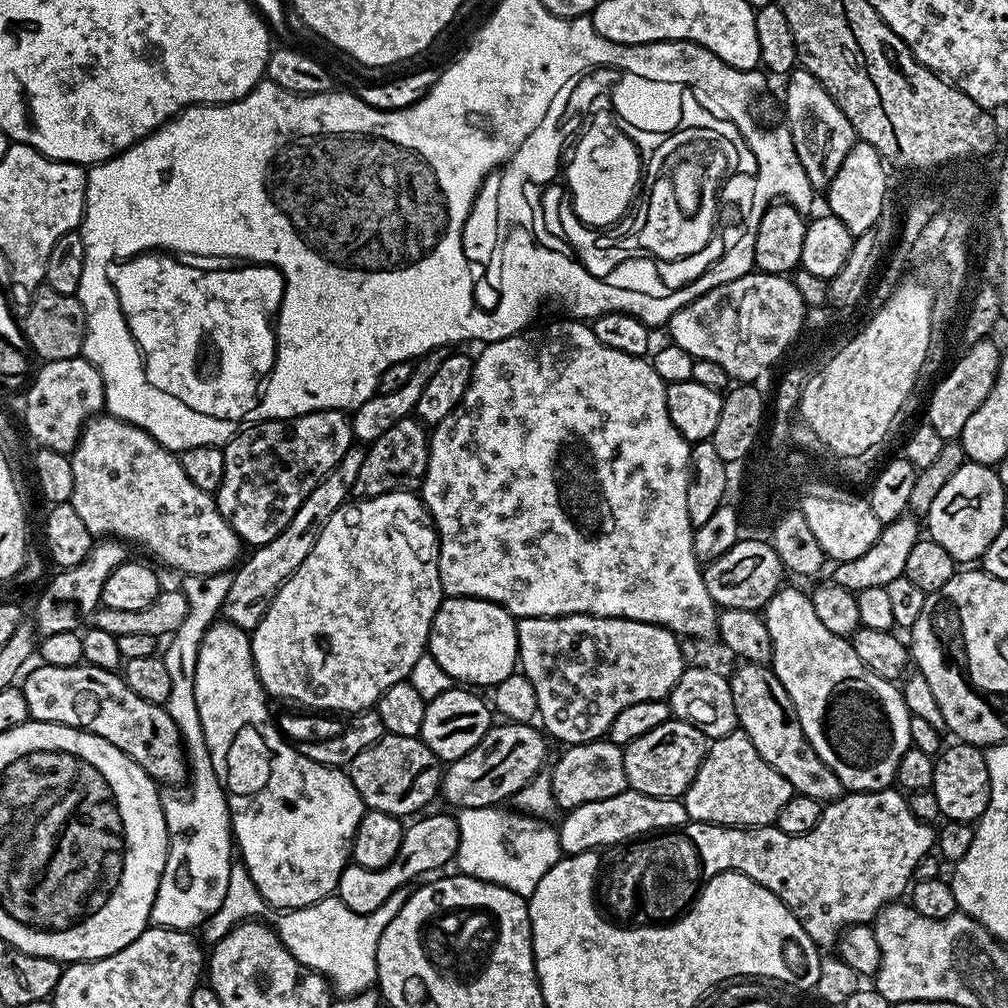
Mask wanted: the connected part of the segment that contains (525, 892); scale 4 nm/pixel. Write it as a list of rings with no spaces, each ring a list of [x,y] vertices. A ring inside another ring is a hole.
[[[504,806],[459,809],[456,821],[460,841],[454,864],[465,876],[514,890],[514,894],[527,898],[534,894],[549,870],[560,863],[560,834],[553,825],[552,828],[548,825],[551,823],[547,819],[506,809]]]

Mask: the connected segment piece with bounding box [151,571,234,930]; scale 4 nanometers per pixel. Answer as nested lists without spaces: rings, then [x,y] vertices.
[[[232,572],[205,576],[185,575],[183,580],[182,591],[188,603],[186,619],[167,641],[168,649],[163,649],[162,655],[166,670],[170,673],[170,698],[166,707],[184,739],[190,783],[187,785],[188,792],[181,796],[165,795],[162,800],[168,827],[168,857],[162,870],[158,894],[154,898],[151,923],[161,928],[196,930],[204,925],[210,914],[214,914],[214,910],[218,910],[218,906],[222,906],[234,863],[232,815],[228,813],[228,797],[212,765],[212,755],[208,752],[206,738],[202,734],[202,718],[198,718],[198,702],[194,702],[194,670],[198,666],[198,646],[208,627],[215,624],[221,615],[224,599],[230,591]]]

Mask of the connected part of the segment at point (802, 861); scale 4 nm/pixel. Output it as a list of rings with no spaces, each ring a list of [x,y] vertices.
[[[895,787],[883,788],[877,792],[850,792],[845,791],[844,795],[837,800],[824,804],[824,813],[820,815],[818,826],[814,826],[814,830],[810,830],[806,834],[786,834],[781,828],[775,826],[761,826],[759,828],[742,828],[739,826],[729,826],[726,824],[698,824],[689,822],[683,827],[688,832],[692,832],[692,836],[696,836],[694,843],[700,844],[700,852],[704,852],[704,864],[708,864],[708,868],[712,868],[712,873],[717,876],[719,872],[741,872],[746,874],[746,878],[750,878],[754,882],[758,882],[758,886],[762,886],[766,890],[770,890],[770,894],[774,894],[780,901],[786,905],[794,914],[794,918],[798,918],[798,922],[802,926],[802,930],[806,930],[806,934],[810,934],[810,938],[821,949],[827,948],[837,943],[840,939],[841,932],[845,928],[854,926],[855,924],[871,925],[875,921],[876,915],[888,907],[895,904],[901,899],[900,896],[909,891],[910,885],[913,883],[916,867],[918,862],[922,862],[924,856],[929,855],[933,851],[936,842],[936,832],[933,825],[922,822],[914,814],[914,810],[910,810],[908,805],[908,796],[903,791],[897,790]]]

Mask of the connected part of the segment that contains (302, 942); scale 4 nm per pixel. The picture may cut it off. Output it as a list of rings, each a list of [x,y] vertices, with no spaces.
[[[388,892],[385,897],[373,912],[365,916],[337,898],[319,900],[305,908],[281,911],[277,915],[280,917],[274,921],[276,934],[298,963],[311,968],[313,972],[319,972],[328,981],[337,997],[369,991],[376,984],[378,938],[382,938],[382,930],[390,926],[390,918],[402,910],[408,892]]]

